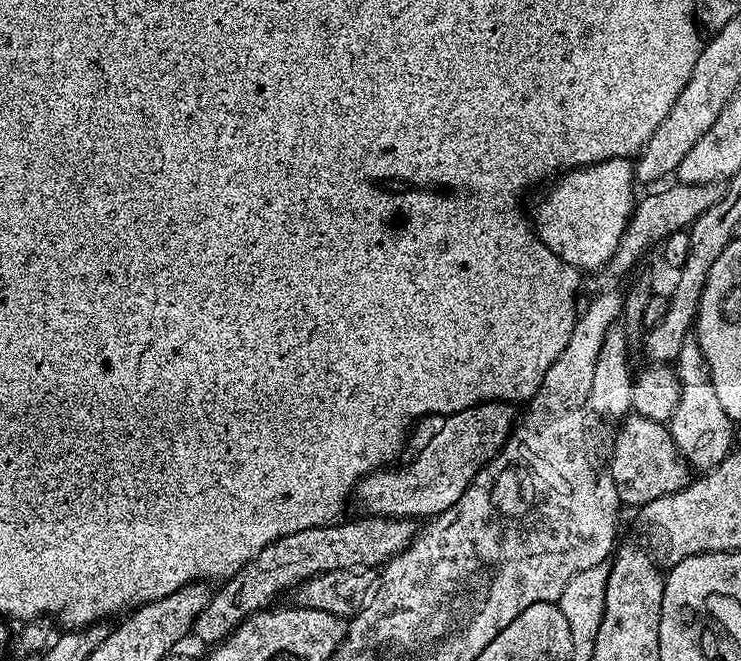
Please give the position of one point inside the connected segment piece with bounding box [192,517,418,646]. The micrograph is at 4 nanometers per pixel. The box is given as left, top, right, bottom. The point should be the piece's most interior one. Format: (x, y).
(288, 562)

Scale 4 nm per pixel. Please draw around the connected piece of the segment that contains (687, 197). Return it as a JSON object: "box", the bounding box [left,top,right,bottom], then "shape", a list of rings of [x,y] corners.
{"box":[607,182,725,276],"shape":[[[672,182],[672,185],[665,192],[656,192],[653,196],[642,197],[641,195],[635,205],[628,228],[622,234],[621,244],[608,262],[607,274],[612,276],[626,275],[639,262],[640,255],[647,250],[648,244],[659,245],[664,237],[670,233],[691,229],[692,223],[702,214],[706,214],[706,210],[710,210],[710,206],[714,206],[714,202],[718,202],[718,198],[722,198],[724,189],[725,185],[720,182],[715,184]]]}

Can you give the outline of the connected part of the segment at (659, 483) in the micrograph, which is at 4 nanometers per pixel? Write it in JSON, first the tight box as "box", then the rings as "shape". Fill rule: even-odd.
{"box":[610,414,690,506],"shape":[[[629,414],[619,425],[620,433],[612,444],[610,477],[621,505],[643,506],[682,490],[690,482],[690,465],[672,441],[668,424],[659,424],[645,416]],[[621,427],[621,428],[620,428]]]}

